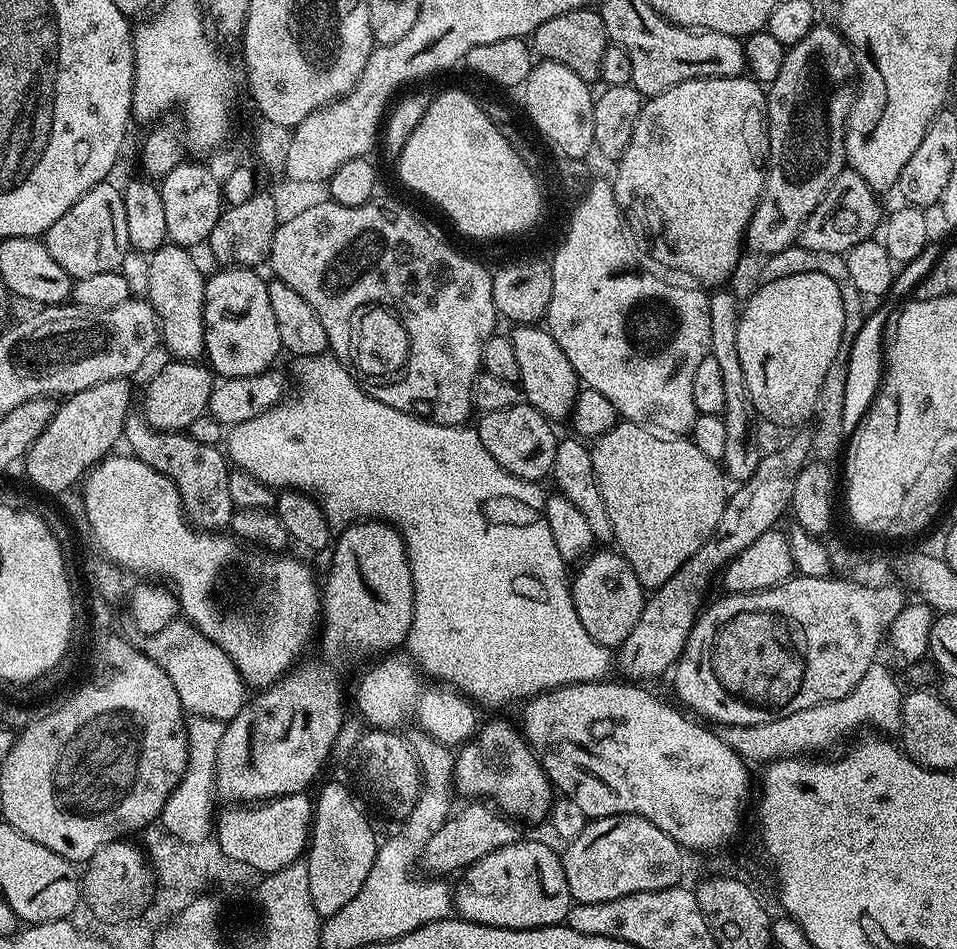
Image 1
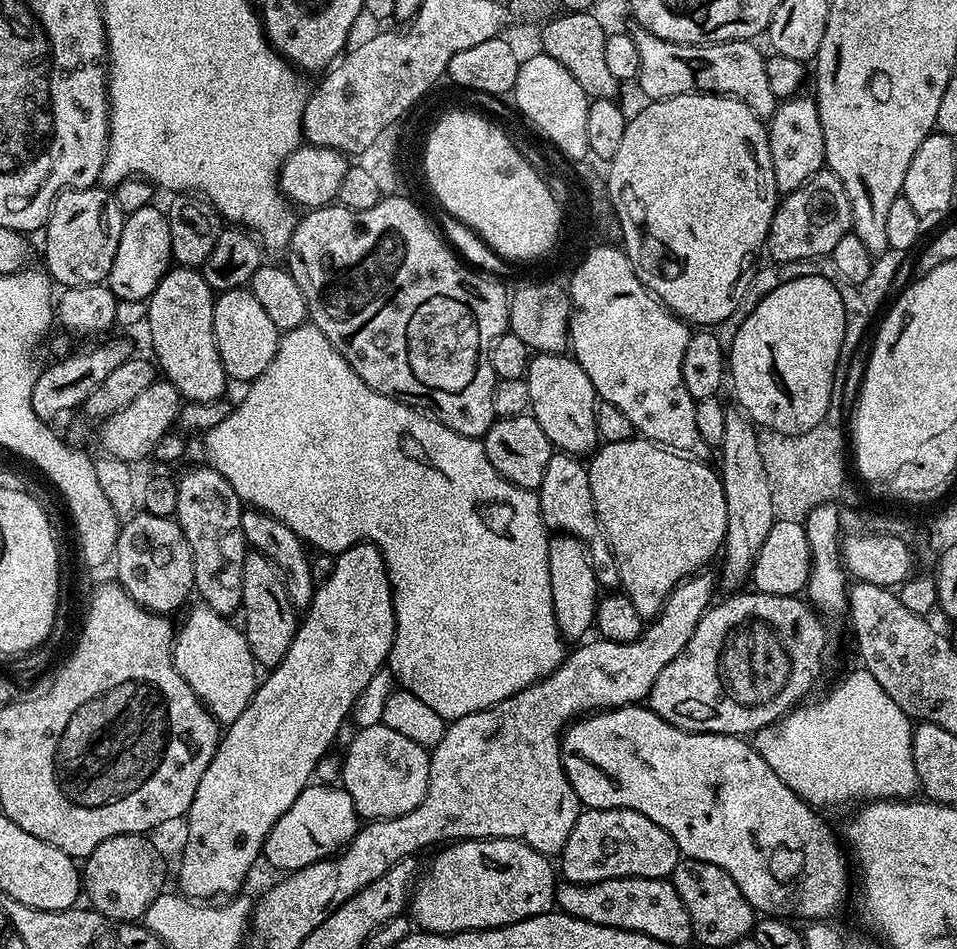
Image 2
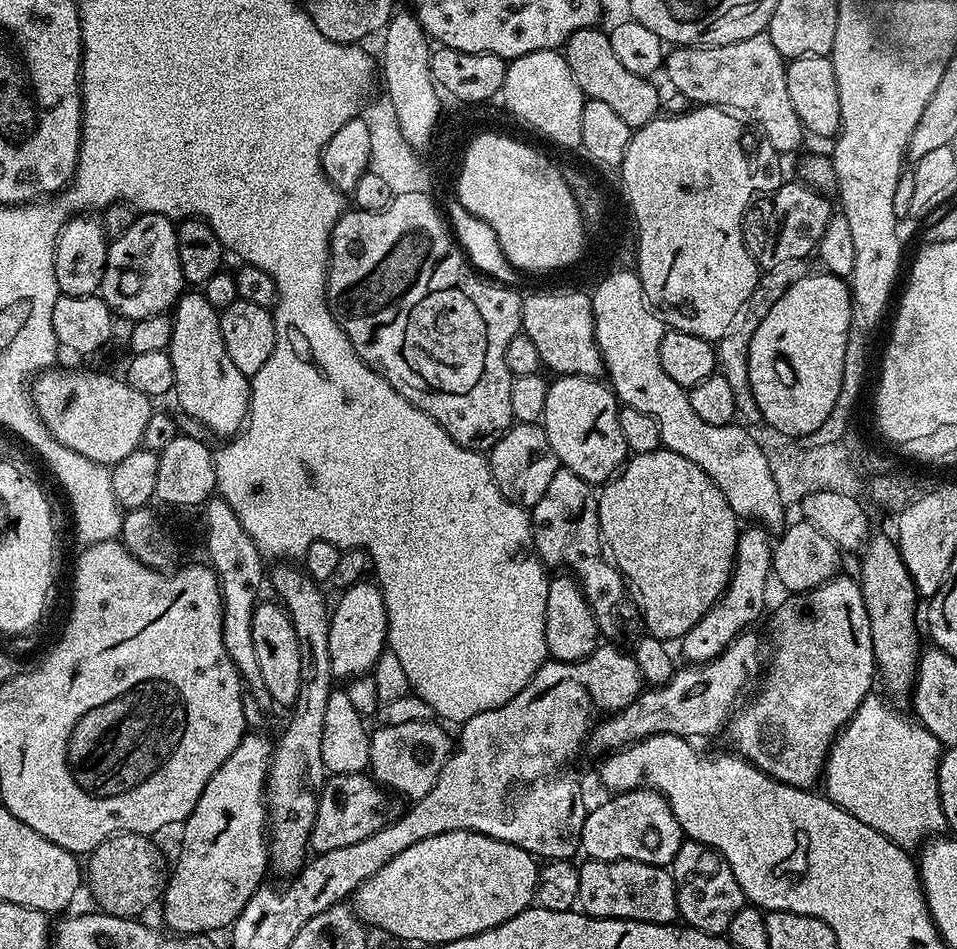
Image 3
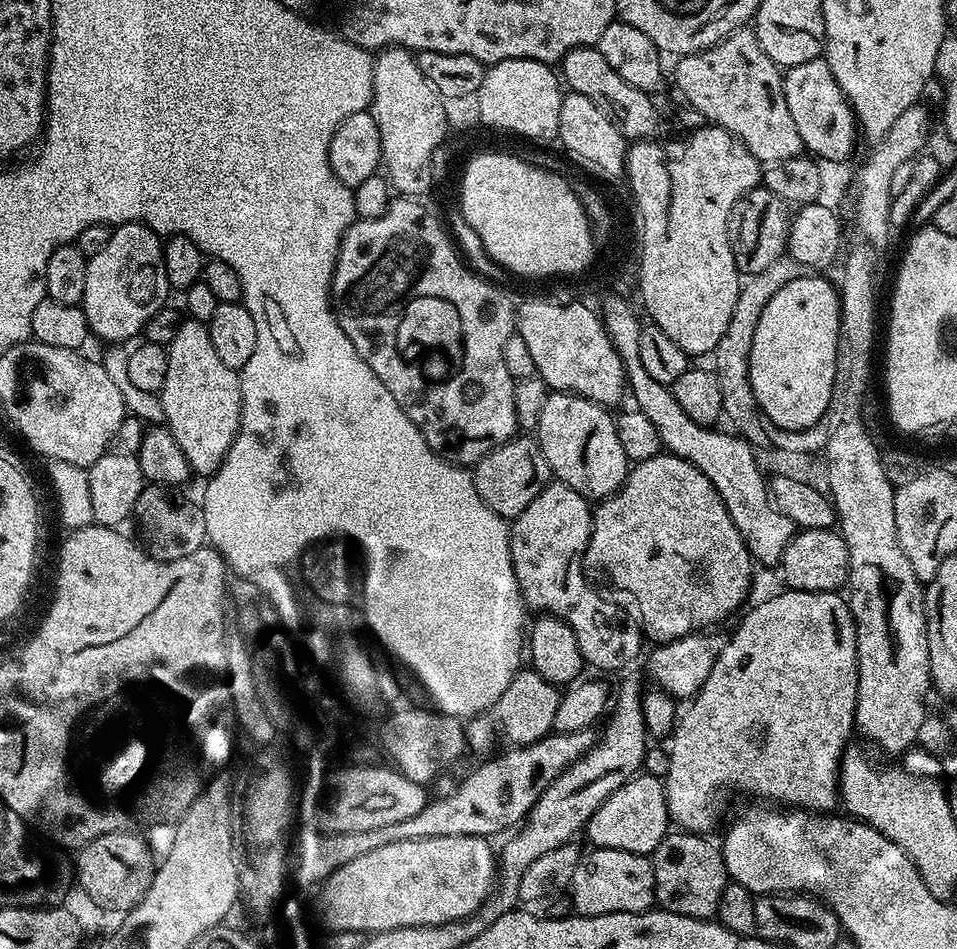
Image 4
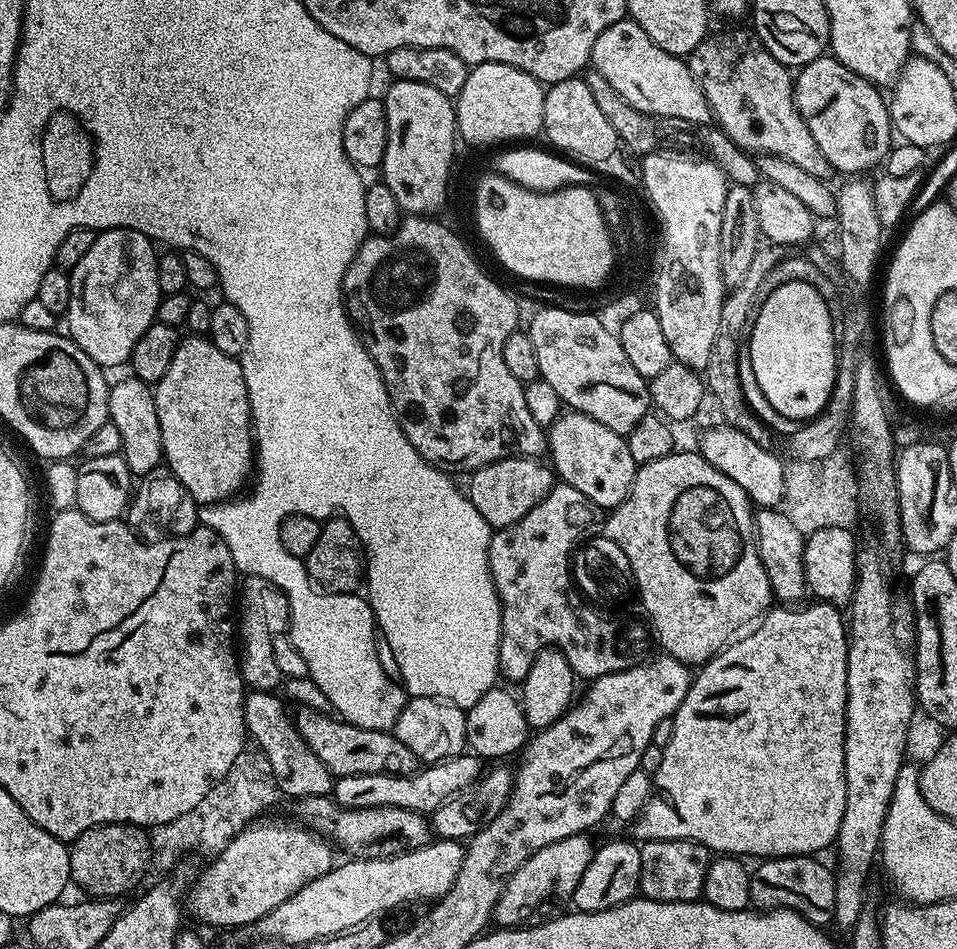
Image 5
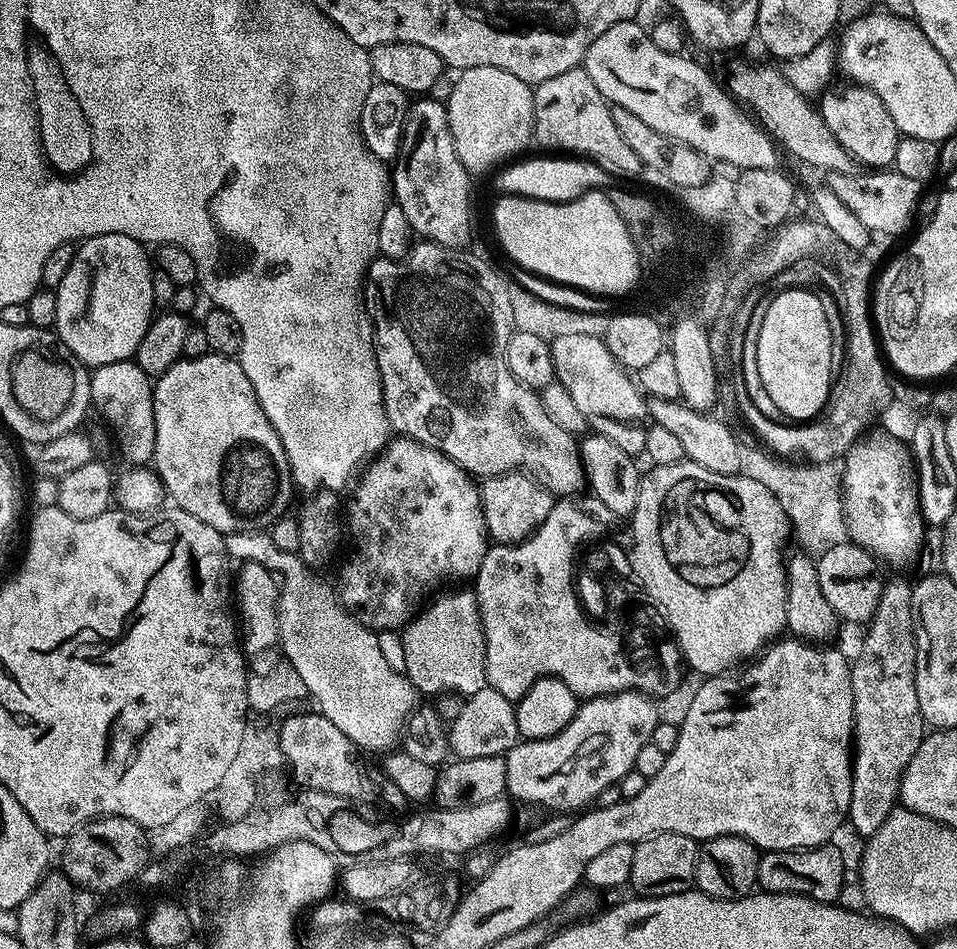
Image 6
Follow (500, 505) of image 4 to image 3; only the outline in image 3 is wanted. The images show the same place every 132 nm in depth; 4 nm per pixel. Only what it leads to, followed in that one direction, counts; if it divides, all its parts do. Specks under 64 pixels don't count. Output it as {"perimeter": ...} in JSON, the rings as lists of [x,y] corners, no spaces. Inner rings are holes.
{"perimeter":[[[513,423],[508,431],[492,445],[486,456],[491,484],[501,500],[531,509],[550,486],[550,478],[558,471],[558,461],[548,450],[541,429],[536,424]]]}

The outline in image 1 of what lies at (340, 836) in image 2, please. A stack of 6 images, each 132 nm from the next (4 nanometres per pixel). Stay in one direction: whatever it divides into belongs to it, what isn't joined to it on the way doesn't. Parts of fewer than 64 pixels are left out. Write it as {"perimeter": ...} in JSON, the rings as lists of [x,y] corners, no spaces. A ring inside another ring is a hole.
{"perimeter":[[[304,792],[276,796],[263,802],[240,802],[228,806],[214,820],[214,843],[220,848],[225,861],[245,864],[256,874],[282,870],[299,861],[309,846],[312,830],[314,800]]]}

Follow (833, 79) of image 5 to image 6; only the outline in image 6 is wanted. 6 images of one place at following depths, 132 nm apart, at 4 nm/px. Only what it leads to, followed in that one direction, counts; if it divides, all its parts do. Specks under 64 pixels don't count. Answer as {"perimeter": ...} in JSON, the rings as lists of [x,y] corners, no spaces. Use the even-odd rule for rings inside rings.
{"perimeter":[[[848,86],[845,92],[825,91],[819,100],[820,117],[826,122],[830,134],[834,134],[834,138],[854,160],[861,165],[870,164],[868,166],[874,170],[888,170],[893,167],[894,154],[898,154],[898,142],[902,137],[882,98],[878,98],[868,88]]]}

